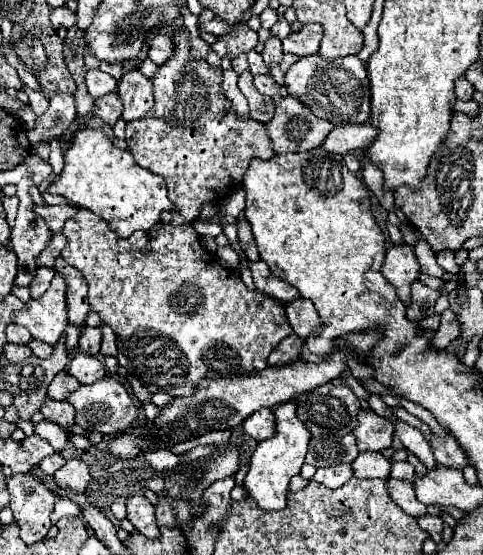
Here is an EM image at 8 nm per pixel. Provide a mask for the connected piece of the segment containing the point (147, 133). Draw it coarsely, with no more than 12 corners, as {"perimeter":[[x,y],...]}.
{"perimeter":[[175,55],[153,77],[155,107],[127,123],[141,167],[161,175],[187,225],[221,203],[265,125],[237,121],[223,69]]}

